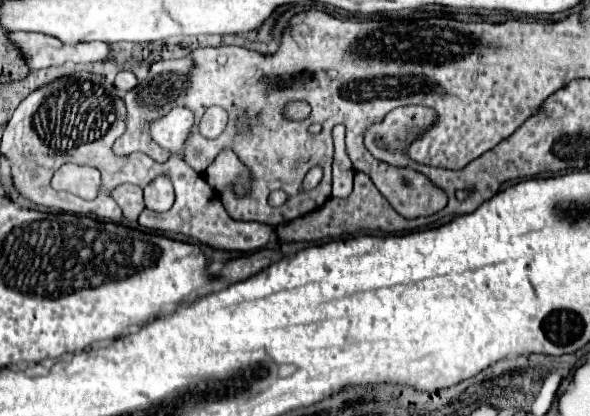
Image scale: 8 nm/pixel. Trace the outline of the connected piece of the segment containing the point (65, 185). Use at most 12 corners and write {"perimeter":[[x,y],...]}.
{"perimeter":[[66,163],[54,173],[52,187],[82,199],[96,199],[100,171]]}

